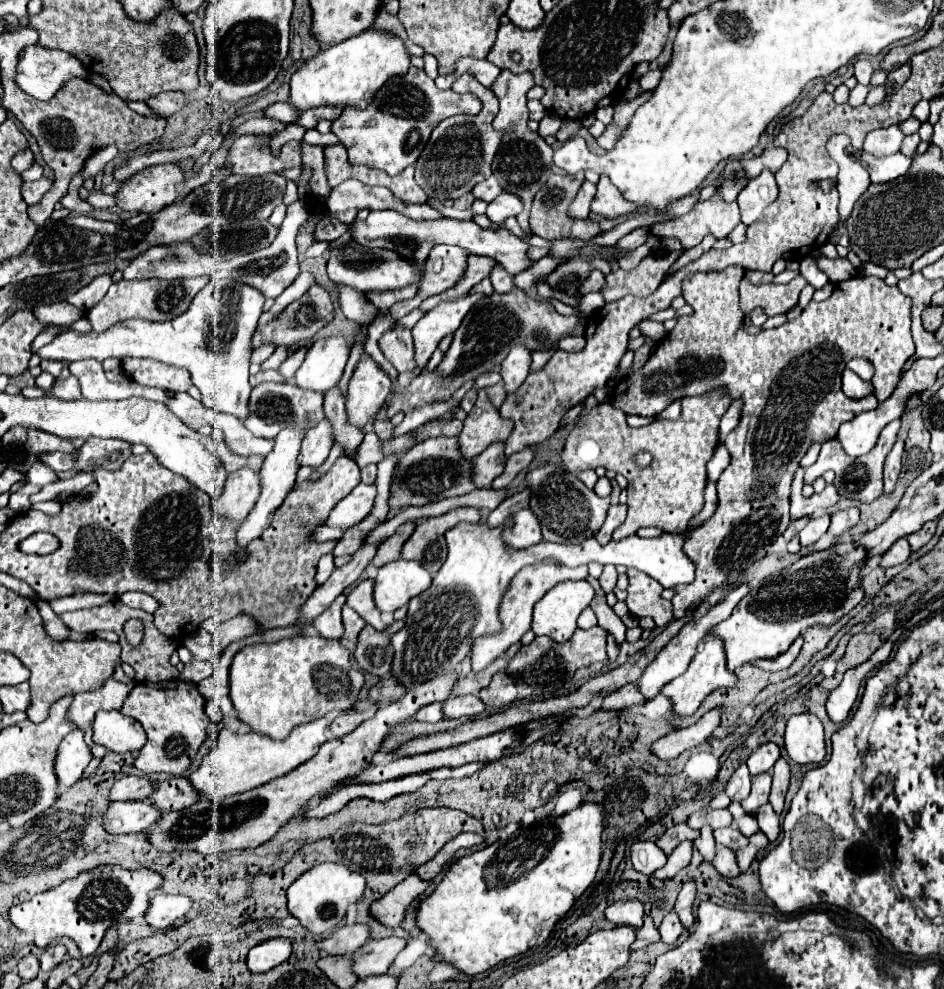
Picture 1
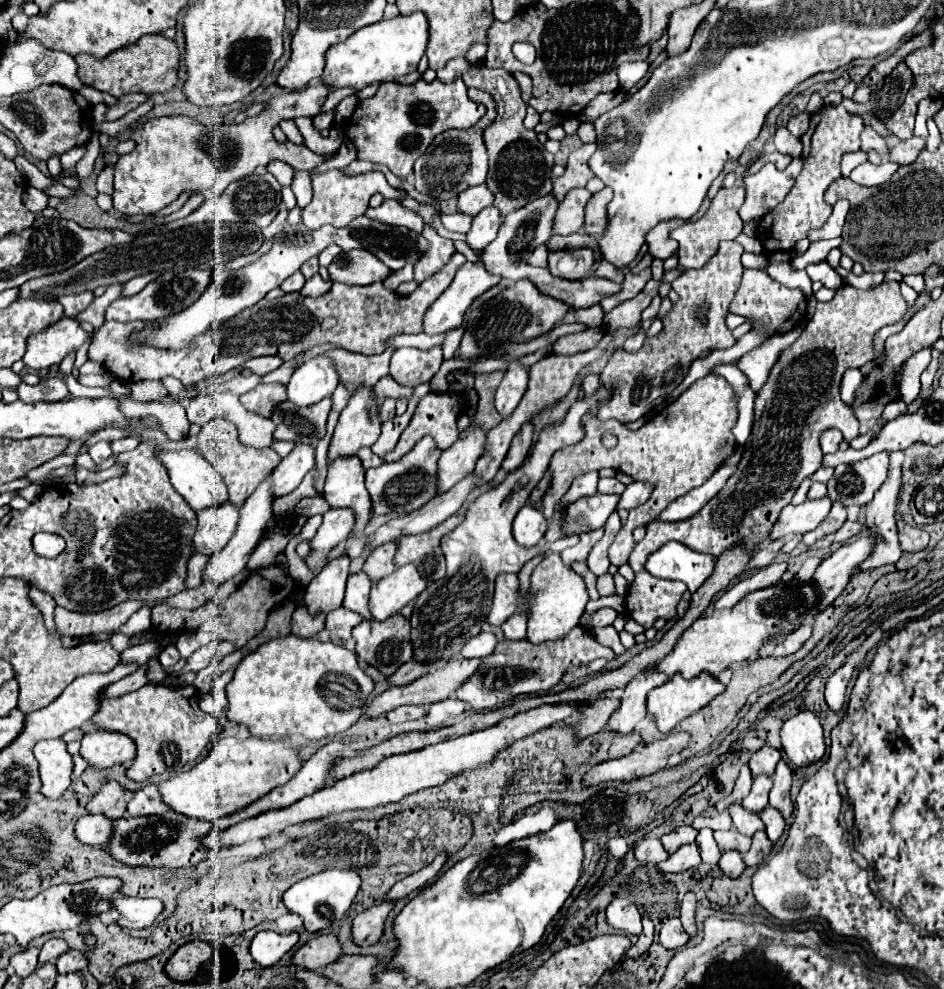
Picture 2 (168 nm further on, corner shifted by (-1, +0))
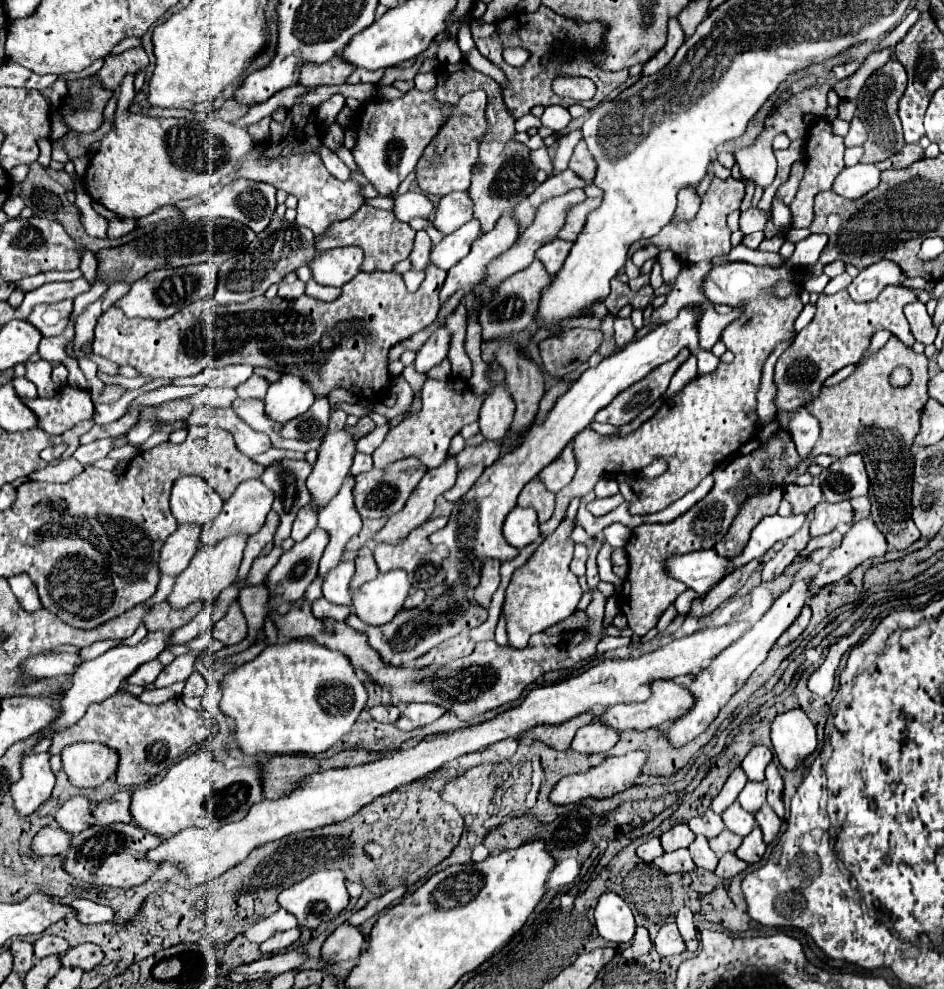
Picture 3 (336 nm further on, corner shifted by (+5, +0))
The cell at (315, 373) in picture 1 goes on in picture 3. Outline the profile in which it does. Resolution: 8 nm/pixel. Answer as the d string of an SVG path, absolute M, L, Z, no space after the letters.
M285 374L281 380L269 386L265 396L265 412L275 422L285 424L295 416L301 416L303 412L307 412L315 402L315 398L317 396L313 388L309 388L307 380L295 374Z

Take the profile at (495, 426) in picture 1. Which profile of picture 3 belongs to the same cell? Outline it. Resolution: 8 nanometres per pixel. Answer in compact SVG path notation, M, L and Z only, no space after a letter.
M455 456L443 460L441 466L425 472L423 480L409 496L403 510L395 512L383 530L375 536L375 542L397 542L405 538L413 528L427 522L435 510L435 500L447 492L457 480L459 466L455 464Z

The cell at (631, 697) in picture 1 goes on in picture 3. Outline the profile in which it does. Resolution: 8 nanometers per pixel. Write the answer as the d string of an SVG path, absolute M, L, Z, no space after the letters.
M587 712L587 714L581 714L581 716L575 716L563 724L555 724L555 726L537 726L533 728L531 732L523 734L523 736L529 736L533 740L541 740L545 744L549 744L551 748L555 750L569 750L571 748L571 740L575 736L575 732L589 724L593 720L595 712Z

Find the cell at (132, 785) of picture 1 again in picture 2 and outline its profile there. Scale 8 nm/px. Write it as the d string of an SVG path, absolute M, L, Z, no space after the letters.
M107 782L85 806L87 814L103 814L109 820L117 820L125 814L127 792L117 782Z

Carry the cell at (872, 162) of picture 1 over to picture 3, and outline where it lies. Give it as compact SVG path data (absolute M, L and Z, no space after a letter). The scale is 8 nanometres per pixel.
M855 164L851 168L843 168L841 174L837 176L833 190L839 192L839 196L855 200L869 190L879 186L879 176L881 170L875 164Z

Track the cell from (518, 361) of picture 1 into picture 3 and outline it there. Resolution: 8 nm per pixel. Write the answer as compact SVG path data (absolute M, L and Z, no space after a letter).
M503 384L495 386L479 410L481 434L489 440L503 440L513 420L513 412L515 412L515 402L507 386Z

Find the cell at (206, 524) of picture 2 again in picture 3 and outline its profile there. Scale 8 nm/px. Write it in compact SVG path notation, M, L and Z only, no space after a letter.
M181 524L163 544L161 548L161 560L159 560L159 568L161 574L171 574L171 576L179 576L187 564L191 564L195 552L199 550L199 532L203 530L201 524L189 526L189 524Z

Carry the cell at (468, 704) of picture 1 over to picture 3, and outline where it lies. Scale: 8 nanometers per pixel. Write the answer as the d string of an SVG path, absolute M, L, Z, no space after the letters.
M407 704L397 720L397 726L401 730L413 730L435 722L445 712L447 710L443 710L443 706L437 706L437 704Z

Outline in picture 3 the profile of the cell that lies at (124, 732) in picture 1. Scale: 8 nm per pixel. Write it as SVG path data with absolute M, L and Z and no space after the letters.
M77 742L61 752L61 760L73 786L89 788L115 776L119 754L99 742Z

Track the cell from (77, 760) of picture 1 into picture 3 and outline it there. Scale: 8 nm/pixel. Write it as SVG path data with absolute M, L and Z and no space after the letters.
M49 752L29 754L21 766L21 780L11 786L11 796L19 814L33 814L53 792L55 774L49 766Z

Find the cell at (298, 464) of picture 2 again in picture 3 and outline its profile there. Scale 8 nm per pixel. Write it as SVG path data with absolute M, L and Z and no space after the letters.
M255 478L255 480L245 480L243 484L239 484L239 488L235 490L235 494L225 502L221 514L211 520L209 524L205 524L203 528L203 534L201 534L201 546L215 546L219 540L227 538L229 534L233 532L243 532L243 534L255 534L263 524L265 524L265 518L271 510L271 504L273 504L273 492L271 488L265 488L265 484Z

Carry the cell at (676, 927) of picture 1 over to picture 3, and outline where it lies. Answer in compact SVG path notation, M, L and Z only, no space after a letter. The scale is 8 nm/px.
M663 924L657 932L657 938L655 938L653 946L661 956L681 954L685 950L685 944L683 944L683 938L677 930L677 924Z

